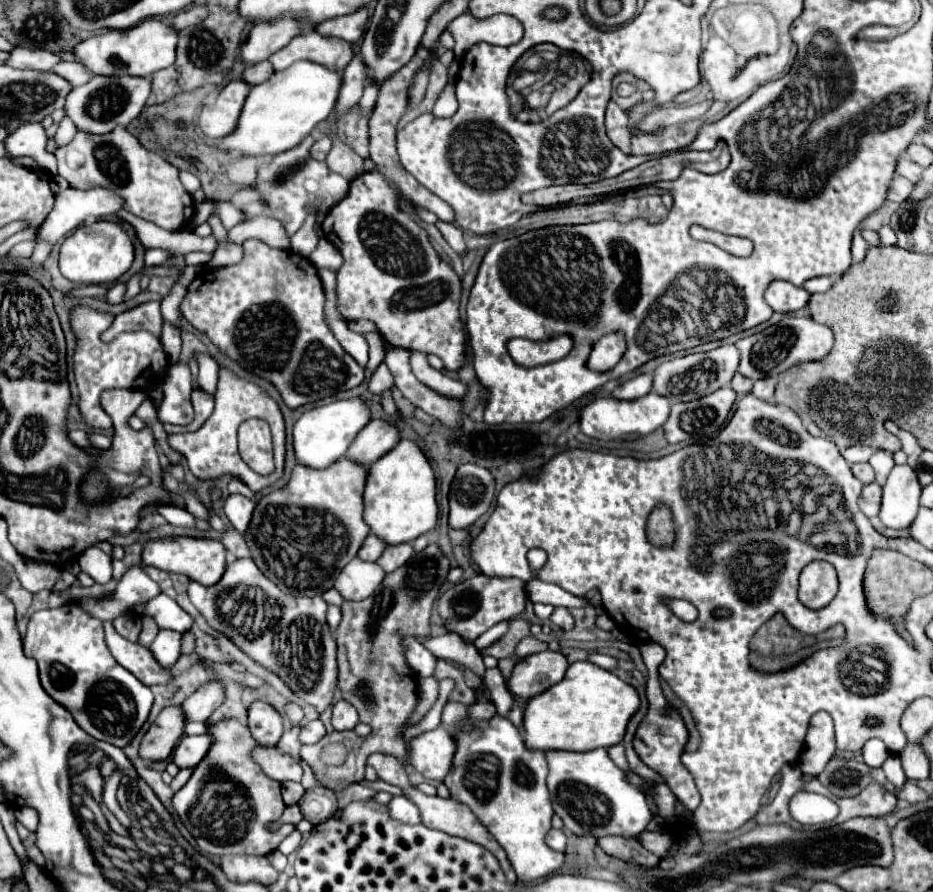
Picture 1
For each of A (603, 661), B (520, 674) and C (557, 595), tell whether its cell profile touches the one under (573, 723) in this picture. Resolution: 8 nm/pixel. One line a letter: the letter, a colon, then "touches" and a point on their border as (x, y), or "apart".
A: touches (599, 666)
B: touches (550, 687)
C: apart

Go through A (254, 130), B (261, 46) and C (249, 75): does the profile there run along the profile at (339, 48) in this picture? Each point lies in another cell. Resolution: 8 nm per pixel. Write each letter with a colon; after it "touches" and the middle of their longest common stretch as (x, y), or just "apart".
A: touches (313, 63)
B: touches (284, 45)
C: touches (271, 65)

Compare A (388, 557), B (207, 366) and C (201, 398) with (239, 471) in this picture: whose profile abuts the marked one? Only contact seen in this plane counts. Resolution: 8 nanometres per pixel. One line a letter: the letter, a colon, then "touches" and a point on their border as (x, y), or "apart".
A: apart
B: touches (217, 381)
C: touches (203, 422)

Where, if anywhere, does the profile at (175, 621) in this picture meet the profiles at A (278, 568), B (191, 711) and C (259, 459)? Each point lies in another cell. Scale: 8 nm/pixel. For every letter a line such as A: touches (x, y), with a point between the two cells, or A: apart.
A: apart
B: apart
C: apart

